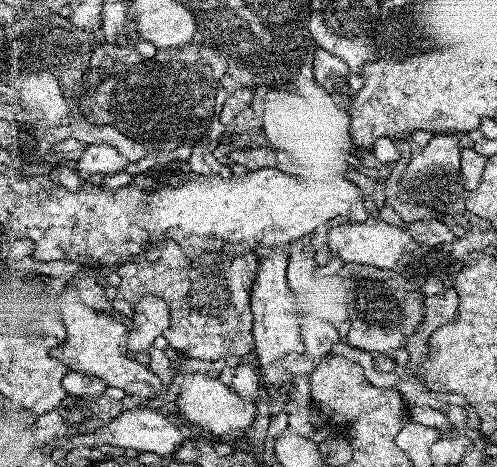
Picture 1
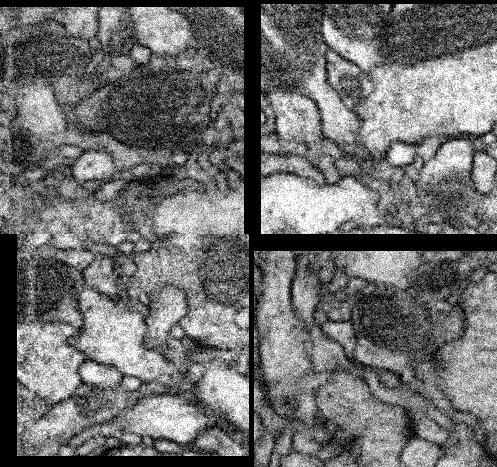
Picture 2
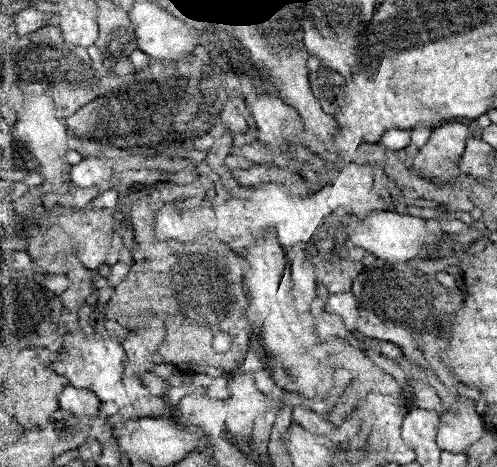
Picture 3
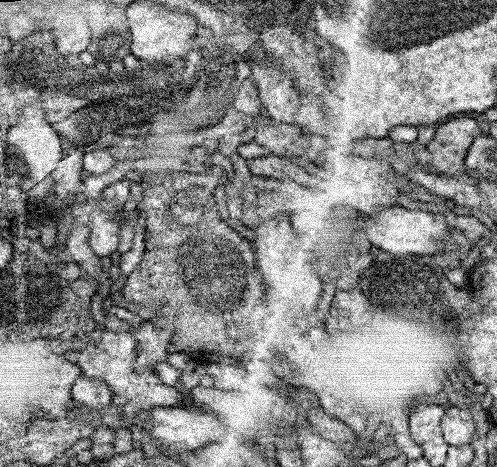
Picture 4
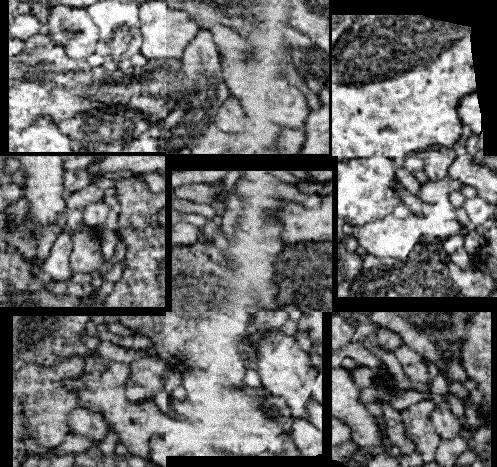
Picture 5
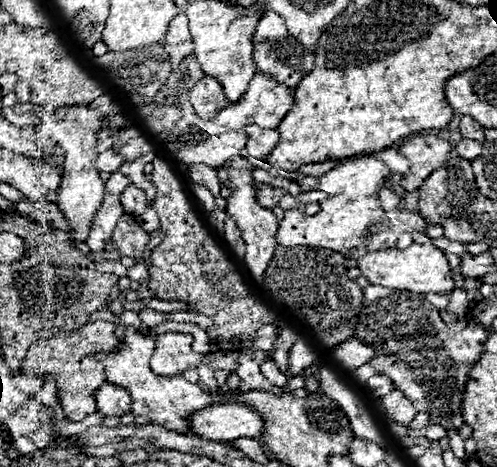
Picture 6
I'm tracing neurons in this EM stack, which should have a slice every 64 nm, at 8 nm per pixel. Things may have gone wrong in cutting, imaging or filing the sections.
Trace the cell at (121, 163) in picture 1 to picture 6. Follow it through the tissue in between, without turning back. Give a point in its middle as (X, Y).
(108, 162)

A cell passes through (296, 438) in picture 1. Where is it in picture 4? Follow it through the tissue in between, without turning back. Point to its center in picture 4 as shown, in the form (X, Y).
(320, 458)

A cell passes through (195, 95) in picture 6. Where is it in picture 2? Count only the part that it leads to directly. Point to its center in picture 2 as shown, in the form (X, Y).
(239, 121)

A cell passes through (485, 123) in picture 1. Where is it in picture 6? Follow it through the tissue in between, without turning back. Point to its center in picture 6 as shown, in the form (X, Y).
(470, 128)

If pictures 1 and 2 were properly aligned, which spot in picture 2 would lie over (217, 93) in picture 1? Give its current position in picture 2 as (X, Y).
(212, 99)

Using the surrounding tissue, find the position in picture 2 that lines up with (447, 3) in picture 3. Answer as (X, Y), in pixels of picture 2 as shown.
(453, 19)

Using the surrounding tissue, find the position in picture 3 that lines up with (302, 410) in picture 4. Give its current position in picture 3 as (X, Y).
(295, 416)

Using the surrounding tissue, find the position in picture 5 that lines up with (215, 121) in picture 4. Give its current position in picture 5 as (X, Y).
(195, 141)

